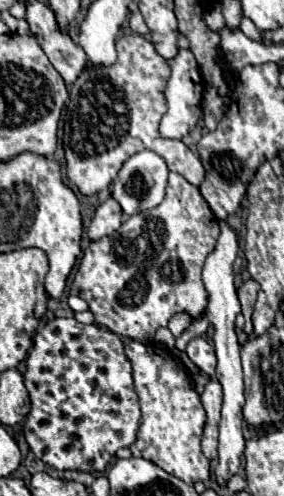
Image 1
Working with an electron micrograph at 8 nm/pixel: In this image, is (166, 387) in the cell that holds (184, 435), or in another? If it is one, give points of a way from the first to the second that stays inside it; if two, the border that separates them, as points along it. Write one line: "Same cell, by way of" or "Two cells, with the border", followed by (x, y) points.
Same cell, by way of (186, 432), (171, 421)

